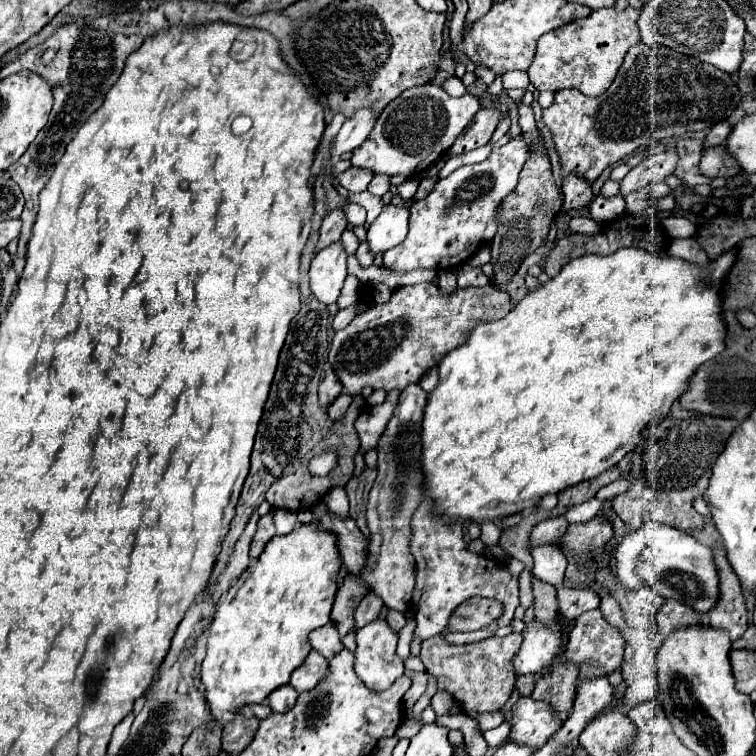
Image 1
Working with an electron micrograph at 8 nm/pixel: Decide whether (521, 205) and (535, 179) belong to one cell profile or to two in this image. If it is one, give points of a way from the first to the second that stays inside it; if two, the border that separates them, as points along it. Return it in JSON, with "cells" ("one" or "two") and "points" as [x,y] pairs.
{"cells":"one","points":[[529,193]]}

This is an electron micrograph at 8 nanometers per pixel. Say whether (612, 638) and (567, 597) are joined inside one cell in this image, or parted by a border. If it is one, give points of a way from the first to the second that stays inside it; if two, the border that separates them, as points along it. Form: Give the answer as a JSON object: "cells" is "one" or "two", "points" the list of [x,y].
{"cells":"two","points":[[573,622],[578,617],[580,617],[582,613],[600,608]]}

